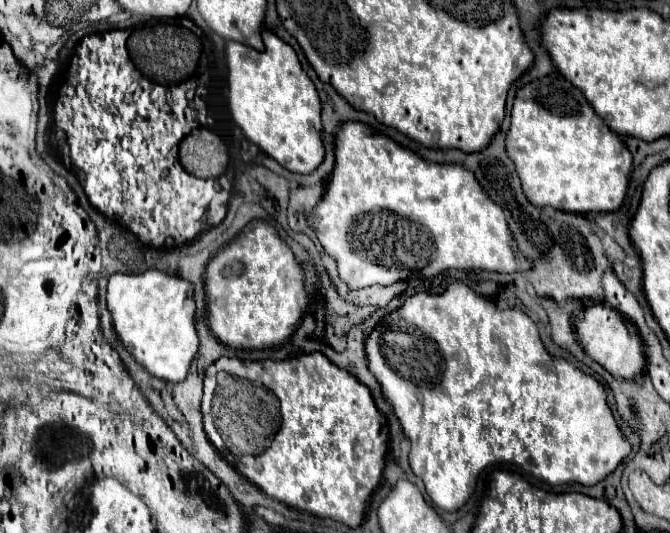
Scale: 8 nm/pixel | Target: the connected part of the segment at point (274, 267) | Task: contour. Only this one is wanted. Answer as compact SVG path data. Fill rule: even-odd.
M252 220L228 242L208 262L204 278L210 330L230 348L264 350L286 342L308 308L302 268L276 230L262 220Z

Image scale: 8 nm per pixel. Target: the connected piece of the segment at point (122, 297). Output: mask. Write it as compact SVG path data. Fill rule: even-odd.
M160 270L114 274L108 280L106 300L116 336L146 372L166 382L182 382L198 350L192 292L190 282Z

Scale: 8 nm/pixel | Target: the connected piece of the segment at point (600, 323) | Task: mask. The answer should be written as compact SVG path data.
M592 304L574 318L574 334L586 356L598 362L614 378L634 378L644 372L644 346L634 324L606 304Z

